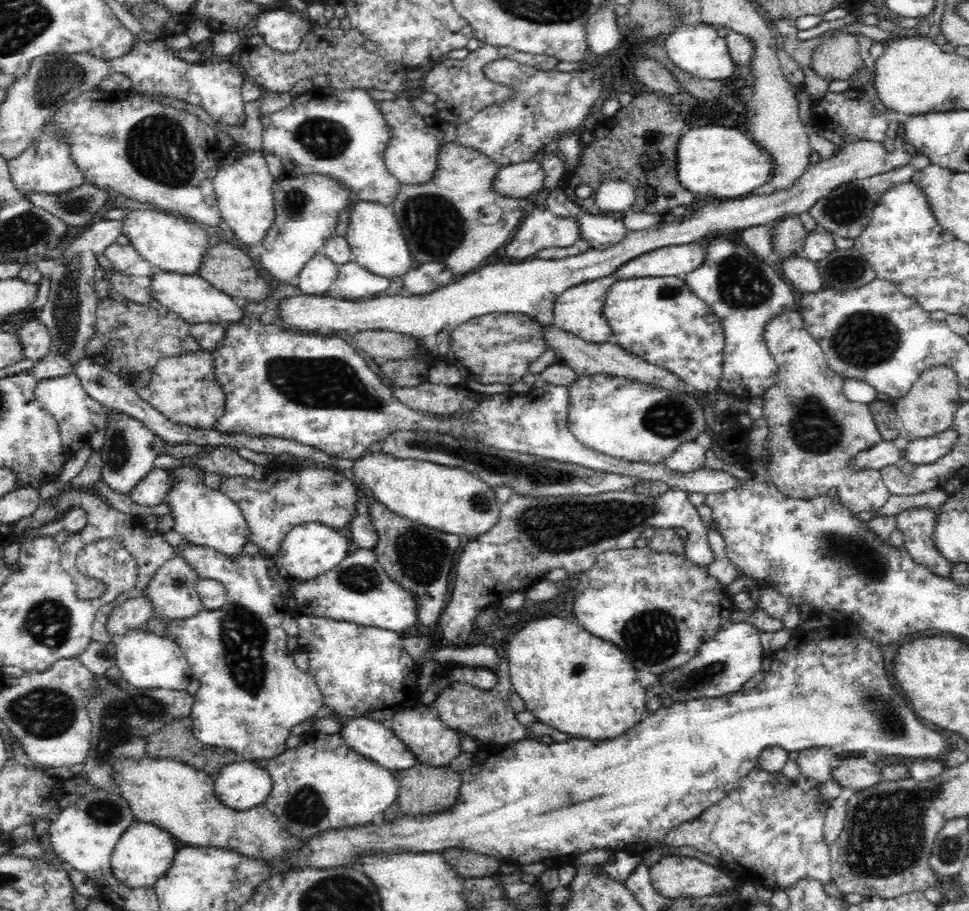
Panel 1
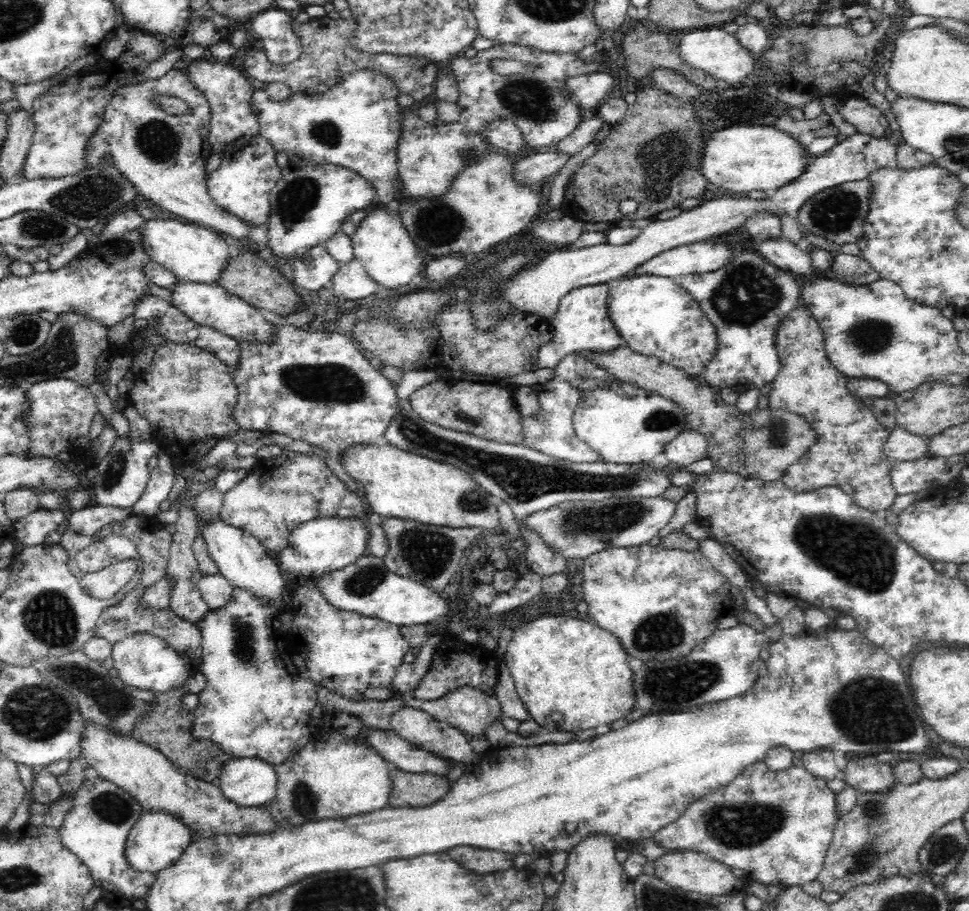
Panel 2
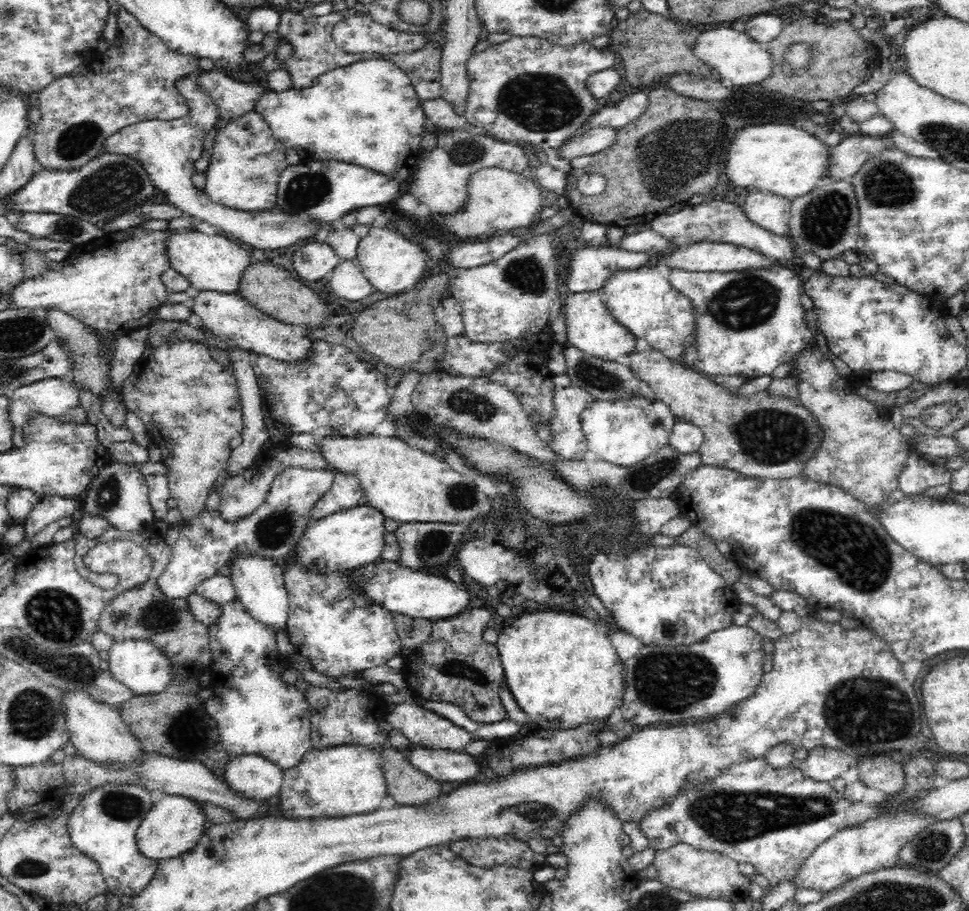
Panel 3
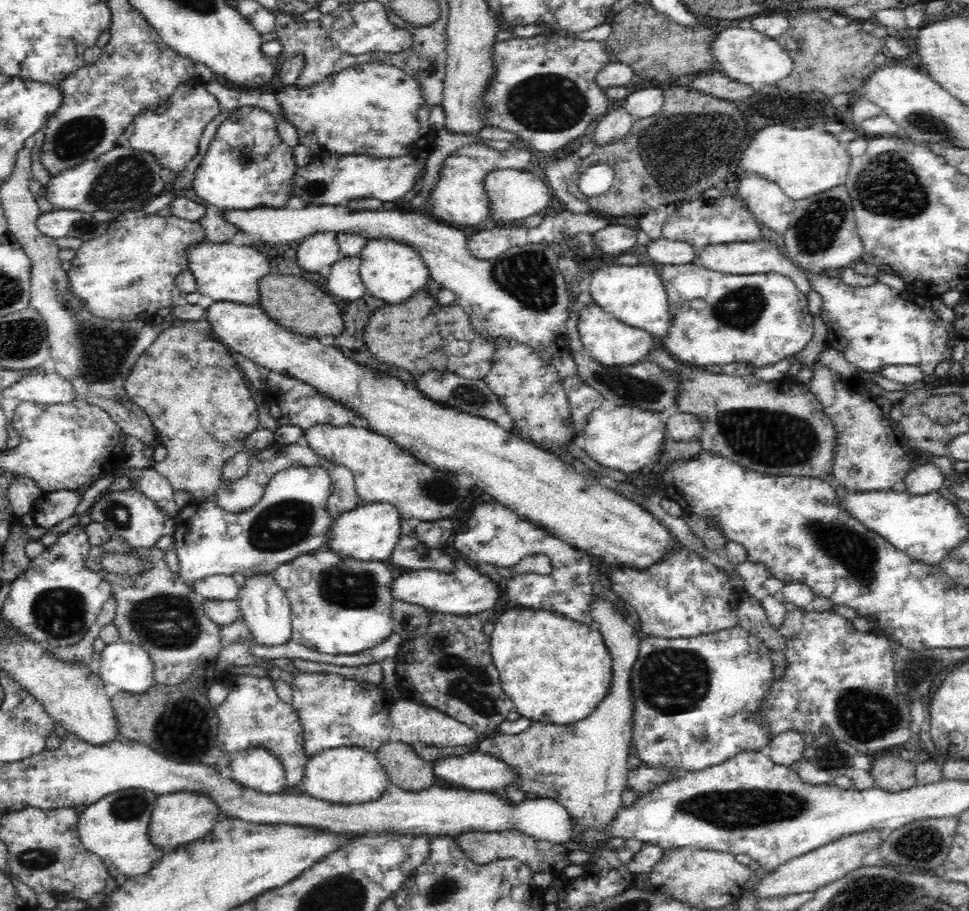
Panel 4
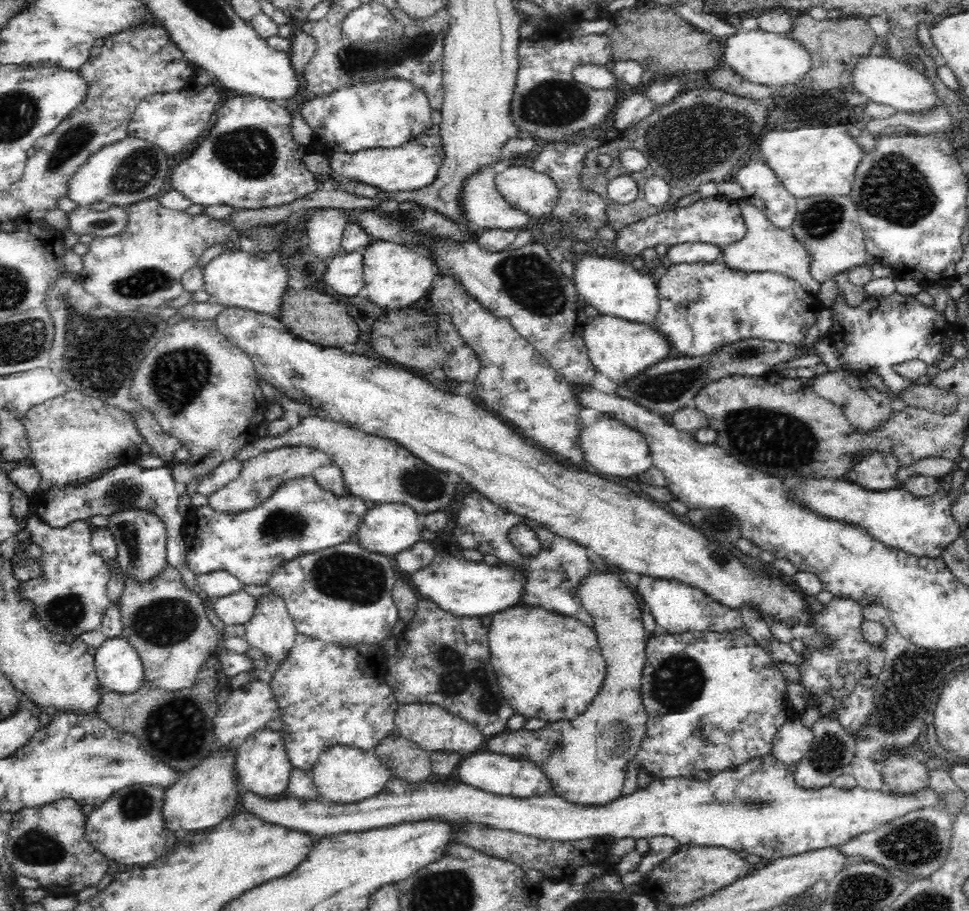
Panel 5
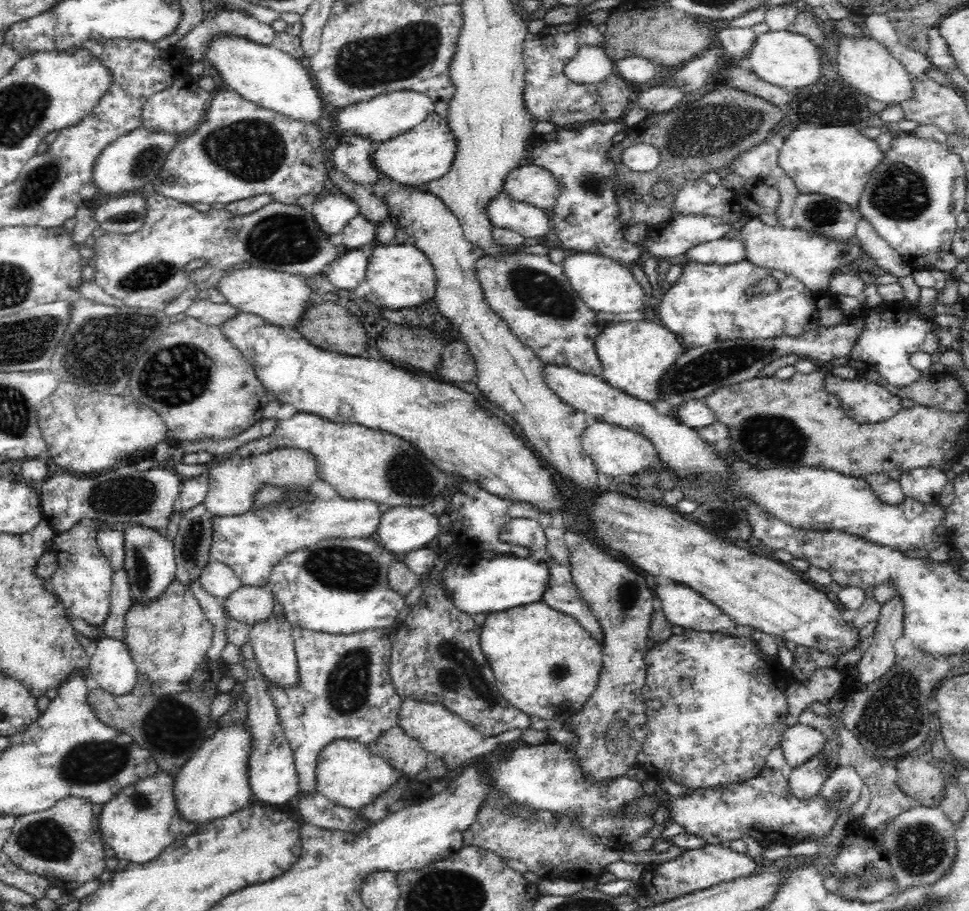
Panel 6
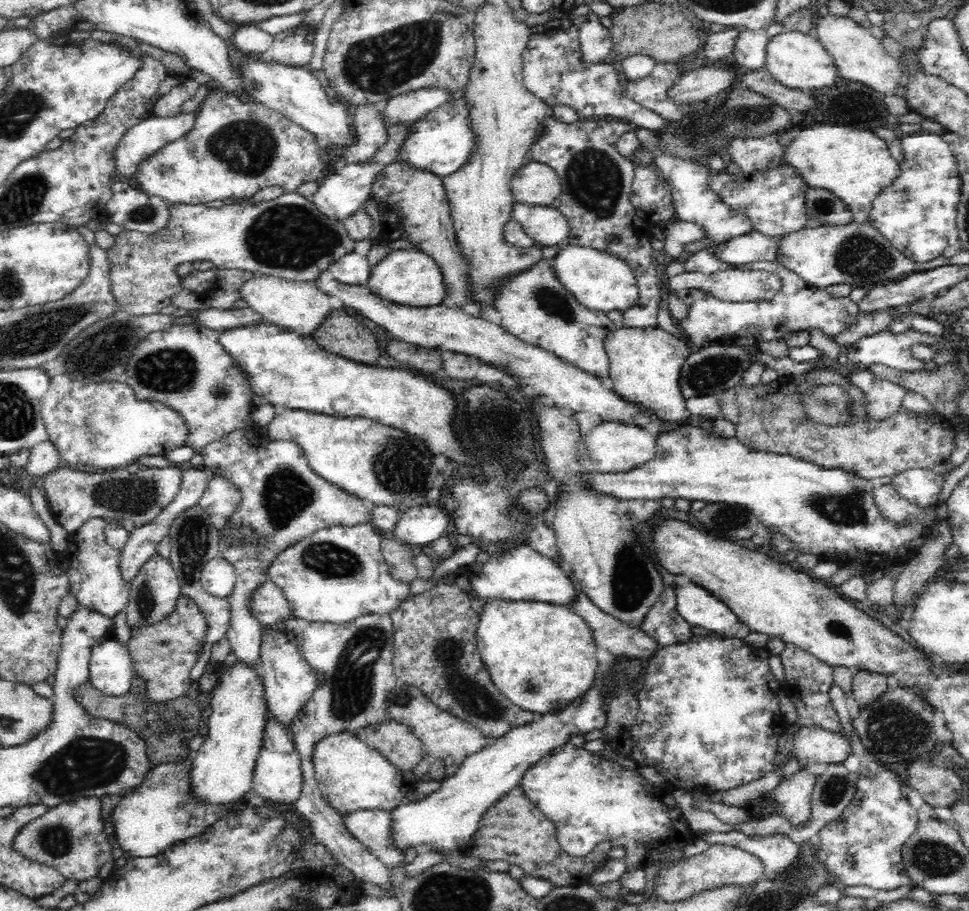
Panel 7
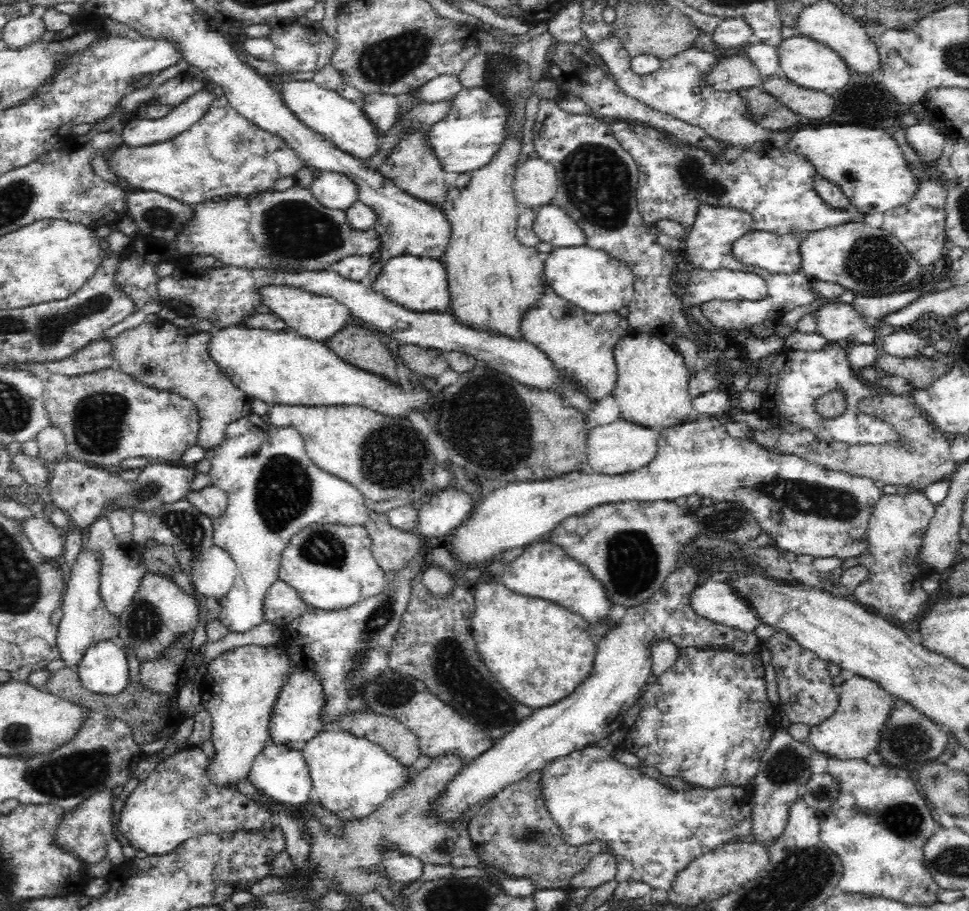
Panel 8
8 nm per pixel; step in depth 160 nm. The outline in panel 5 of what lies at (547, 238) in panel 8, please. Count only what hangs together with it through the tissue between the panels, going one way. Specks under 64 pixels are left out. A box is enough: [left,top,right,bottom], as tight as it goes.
[463,156,534,230]

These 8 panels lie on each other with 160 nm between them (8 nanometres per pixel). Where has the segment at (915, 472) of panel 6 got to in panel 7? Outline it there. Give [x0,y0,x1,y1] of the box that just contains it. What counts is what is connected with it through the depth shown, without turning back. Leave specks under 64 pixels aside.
[890,468,944,508]

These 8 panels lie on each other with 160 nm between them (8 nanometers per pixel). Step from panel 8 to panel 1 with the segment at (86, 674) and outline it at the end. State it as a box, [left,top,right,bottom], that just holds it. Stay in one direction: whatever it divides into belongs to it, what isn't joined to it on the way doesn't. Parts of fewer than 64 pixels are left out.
[112,628,192,691]

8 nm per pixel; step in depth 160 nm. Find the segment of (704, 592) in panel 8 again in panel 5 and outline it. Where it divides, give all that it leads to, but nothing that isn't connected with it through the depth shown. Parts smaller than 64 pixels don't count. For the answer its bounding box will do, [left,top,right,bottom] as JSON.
[636,576,744,633]

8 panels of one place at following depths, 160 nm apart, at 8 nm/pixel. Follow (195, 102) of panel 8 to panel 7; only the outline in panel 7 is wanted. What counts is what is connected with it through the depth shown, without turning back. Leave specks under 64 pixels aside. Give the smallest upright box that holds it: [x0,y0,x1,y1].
[114,110,197,180]

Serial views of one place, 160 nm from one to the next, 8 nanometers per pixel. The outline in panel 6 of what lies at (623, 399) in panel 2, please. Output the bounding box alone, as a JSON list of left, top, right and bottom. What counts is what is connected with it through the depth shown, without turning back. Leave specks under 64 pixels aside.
[582,421,660,477]

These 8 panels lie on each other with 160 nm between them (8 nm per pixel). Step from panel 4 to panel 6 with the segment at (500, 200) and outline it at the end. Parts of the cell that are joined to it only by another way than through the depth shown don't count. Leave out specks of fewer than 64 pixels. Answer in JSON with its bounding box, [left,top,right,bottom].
[503,163,560,211]

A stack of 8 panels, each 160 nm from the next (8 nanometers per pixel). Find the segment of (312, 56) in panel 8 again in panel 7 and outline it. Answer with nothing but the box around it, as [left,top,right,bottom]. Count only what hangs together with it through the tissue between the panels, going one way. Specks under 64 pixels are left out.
[269,24,316,68]

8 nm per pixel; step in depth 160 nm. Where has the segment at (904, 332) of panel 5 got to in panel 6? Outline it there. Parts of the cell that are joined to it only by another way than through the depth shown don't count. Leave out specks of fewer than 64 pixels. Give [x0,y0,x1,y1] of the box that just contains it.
[846,300,940,387]

